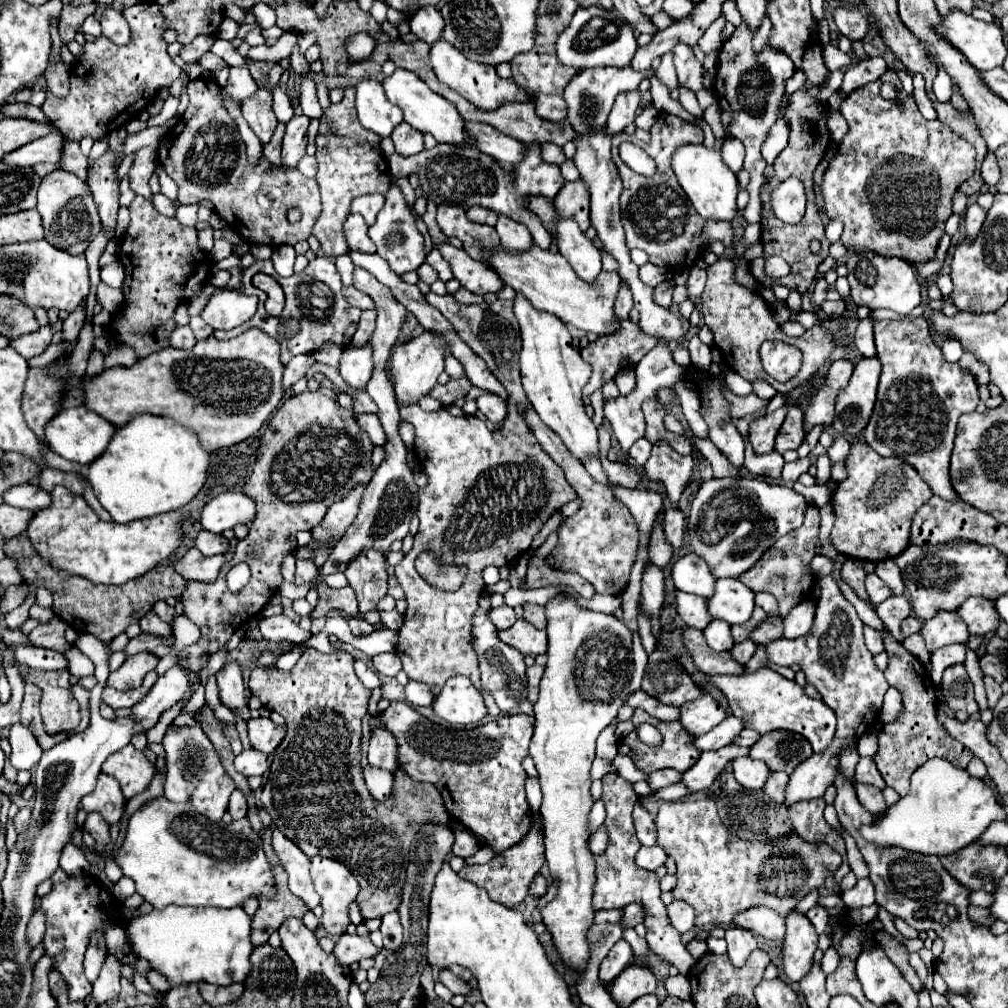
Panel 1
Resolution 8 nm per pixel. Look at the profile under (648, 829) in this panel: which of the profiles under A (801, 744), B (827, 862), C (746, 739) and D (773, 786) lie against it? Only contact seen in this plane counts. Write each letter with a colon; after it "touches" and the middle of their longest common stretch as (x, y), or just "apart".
A: apart
B: touches (656, 830)
C: apart
D: apart

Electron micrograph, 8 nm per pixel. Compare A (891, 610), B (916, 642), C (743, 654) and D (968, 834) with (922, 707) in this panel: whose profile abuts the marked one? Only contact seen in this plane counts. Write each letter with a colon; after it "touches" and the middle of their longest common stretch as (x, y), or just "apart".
A: touches (896, 639)
B: touches (913, 655)
C: apart
D: touches (924, 763)

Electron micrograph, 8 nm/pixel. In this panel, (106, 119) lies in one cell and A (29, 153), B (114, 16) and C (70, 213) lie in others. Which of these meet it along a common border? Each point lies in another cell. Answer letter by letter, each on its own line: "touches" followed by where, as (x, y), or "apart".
A: touches (60, 131)
B: touches (129, 33)
C: apart

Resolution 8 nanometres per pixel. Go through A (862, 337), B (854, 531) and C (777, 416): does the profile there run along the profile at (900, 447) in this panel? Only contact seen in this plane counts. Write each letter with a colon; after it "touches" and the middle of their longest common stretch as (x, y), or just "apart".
A: touches (874, 340)
B: touches (901, 461)
C: apart

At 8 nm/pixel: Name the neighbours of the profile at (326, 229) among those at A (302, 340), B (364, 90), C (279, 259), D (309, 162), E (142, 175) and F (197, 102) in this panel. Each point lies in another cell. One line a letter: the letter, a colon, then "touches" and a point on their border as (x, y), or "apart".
A: touches (327, 255)
B: touches (369, 130)
C: apart
D: touches (317, 165)
E: apart
F: touches (321, 204)

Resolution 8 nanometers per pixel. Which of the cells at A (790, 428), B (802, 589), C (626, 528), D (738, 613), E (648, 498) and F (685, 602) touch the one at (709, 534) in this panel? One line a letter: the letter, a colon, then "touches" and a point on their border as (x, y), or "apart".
A: apart
B: touches (773, 543)
C: apart
D: touches (727, 577)
E: apart
F: apart

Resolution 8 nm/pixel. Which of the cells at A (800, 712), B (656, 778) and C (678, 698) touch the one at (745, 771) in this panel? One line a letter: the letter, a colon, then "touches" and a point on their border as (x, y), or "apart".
A: apart
B: apart
C: apart

